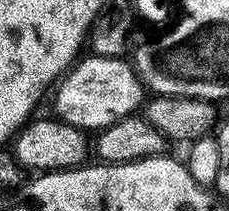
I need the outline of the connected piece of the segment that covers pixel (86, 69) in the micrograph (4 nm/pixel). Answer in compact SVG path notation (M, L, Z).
M88 53L77 58L60 77L55 84L53 97L53 114L57 118L83 131L101 131L110 124L135 114L145 100L146 89L127 58L115 59Z

